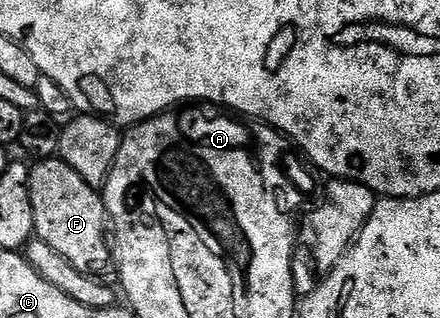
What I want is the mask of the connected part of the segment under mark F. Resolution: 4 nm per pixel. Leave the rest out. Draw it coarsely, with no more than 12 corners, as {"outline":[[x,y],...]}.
{"outline":[[61,159],[31,168],[37,240],[76,271],[112,265],[103,194]]}

